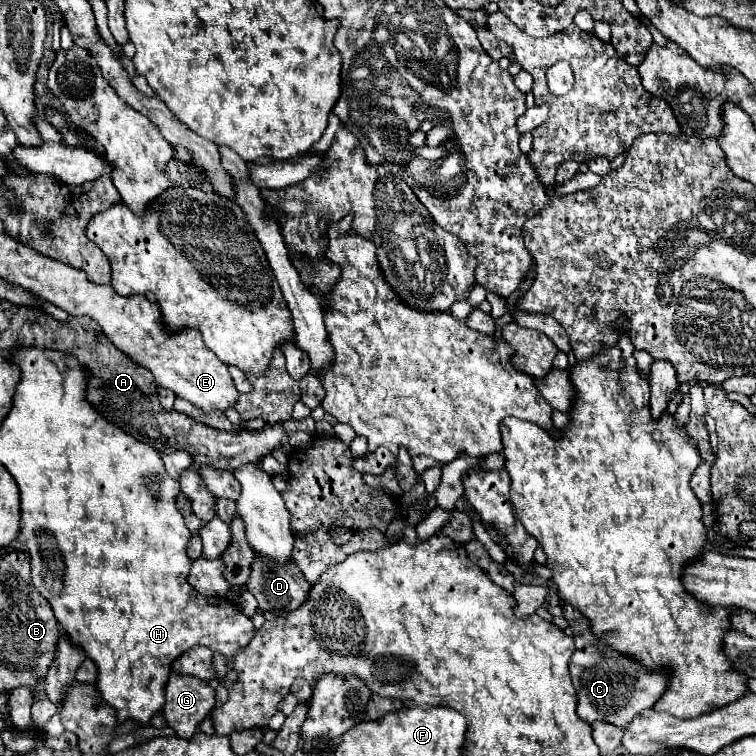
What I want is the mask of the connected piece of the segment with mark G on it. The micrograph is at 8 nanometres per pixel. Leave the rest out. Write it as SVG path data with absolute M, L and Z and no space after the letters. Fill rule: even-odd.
M171 672L165 684L163 716L181 738L189 740L195 734L197 724L213 710L213 706L215 692L207 682Z

